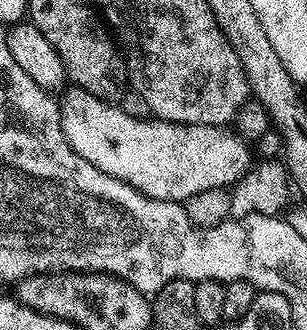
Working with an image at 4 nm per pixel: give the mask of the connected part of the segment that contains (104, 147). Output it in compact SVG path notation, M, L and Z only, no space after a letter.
M78 88L68 89L62 95L59 119L65 132L65 140L69 140L77 156L89 160L93 168L101 168L101 172L122 182L128 182L145 197L156 198L162 202L183 204L187 199L197 196L197 192L205 192L208 188L234 187L236 182L246 177L253 166L251 150L247 147L250 145L238 133L230 134L230 129L222 126L186 126L180 122L133 118L127 116L119 104L103 102L97 96Z

